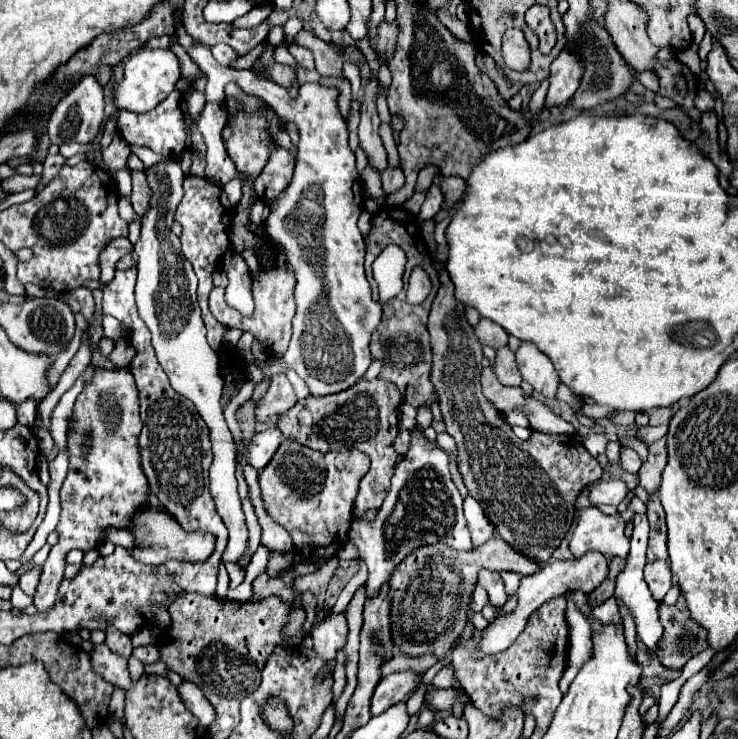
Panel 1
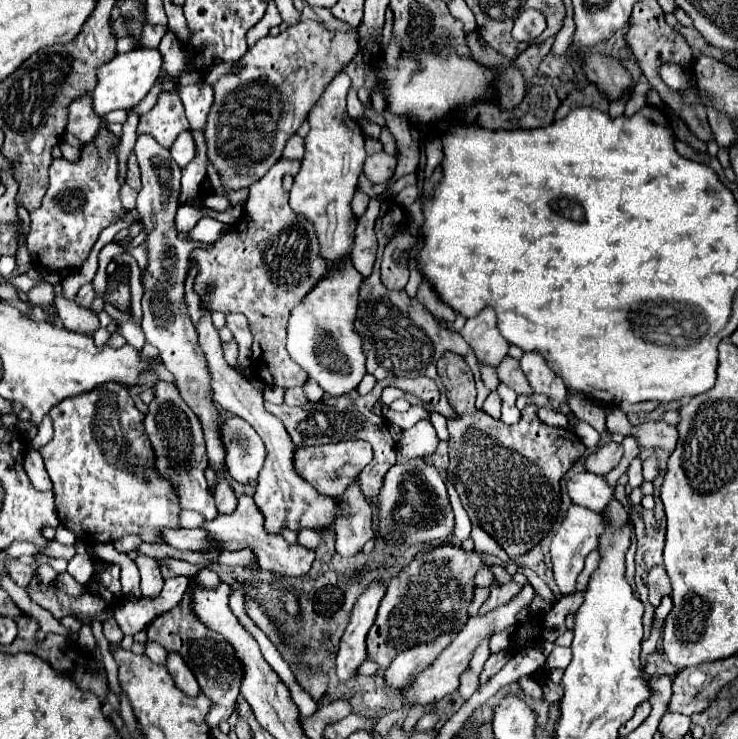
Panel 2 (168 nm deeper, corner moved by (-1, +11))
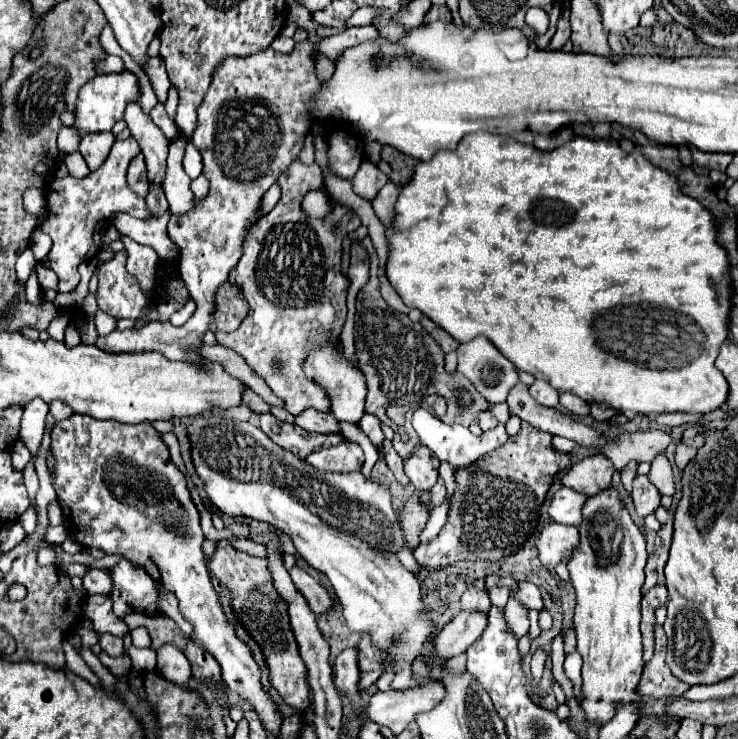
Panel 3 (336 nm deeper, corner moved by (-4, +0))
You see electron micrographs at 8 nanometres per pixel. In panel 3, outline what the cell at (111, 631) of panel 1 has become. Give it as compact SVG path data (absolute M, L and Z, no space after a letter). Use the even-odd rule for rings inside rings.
M104 633L104 635L100 635L100 647L102 647L102 651L106 651L112 657L124 655L124 645L122 645L122 639L120 637L114 637L114 635Z

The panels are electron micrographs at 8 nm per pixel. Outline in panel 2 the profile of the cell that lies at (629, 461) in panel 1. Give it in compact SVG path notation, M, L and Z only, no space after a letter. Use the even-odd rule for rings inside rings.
M609 442L609 444L601 446L599 450L595 450L593 454L589 454L585 458L585 466L589 472L607 474L621 462L621 456L623 456L623 446Z

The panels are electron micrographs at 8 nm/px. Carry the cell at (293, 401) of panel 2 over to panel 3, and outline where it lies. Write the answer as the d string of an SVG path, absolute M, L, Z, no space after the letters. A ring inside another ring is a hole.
M308 409L296 417L296 425L312 433L340 433L340 423L330 411L320 413L316 409Z

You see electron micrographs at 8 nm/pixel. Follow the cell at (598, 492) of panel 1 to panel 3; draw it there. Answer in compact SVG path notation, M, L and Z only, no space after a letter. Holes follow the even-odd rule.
M568 487L558 489L552 495L552 503L550 503L550 509L548 509L550 521L560 523L560 525L574 525L574 527L578 527L578 523L582 521L580 511L582 511L584 499L588 499L588 497L582 495L582 493L576 493L576 491L568 489Z

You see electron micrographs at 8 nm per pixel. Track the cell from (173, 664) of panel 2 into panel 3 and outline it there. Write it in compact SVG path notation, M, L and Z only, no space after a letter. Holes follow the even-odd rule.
M166 645L160 647L160 651L156 651L156 661L158 661L158 671L164 679L176 683L176 685L184 685L190 679L190 663L186 659L186 655L174 647L174 645Z

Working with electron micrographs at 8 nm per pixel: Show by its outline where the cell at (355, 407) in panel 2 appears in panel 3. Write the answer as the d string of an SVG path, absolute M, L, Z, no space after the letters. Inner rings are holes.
M266 413L260 415L260 429L280 447L296 453L300 459L306 459L312 451L334 447L338 443L344 443L342 435L318 435L318 433L306 433L298 429L296 425L278 421L274 415Z

